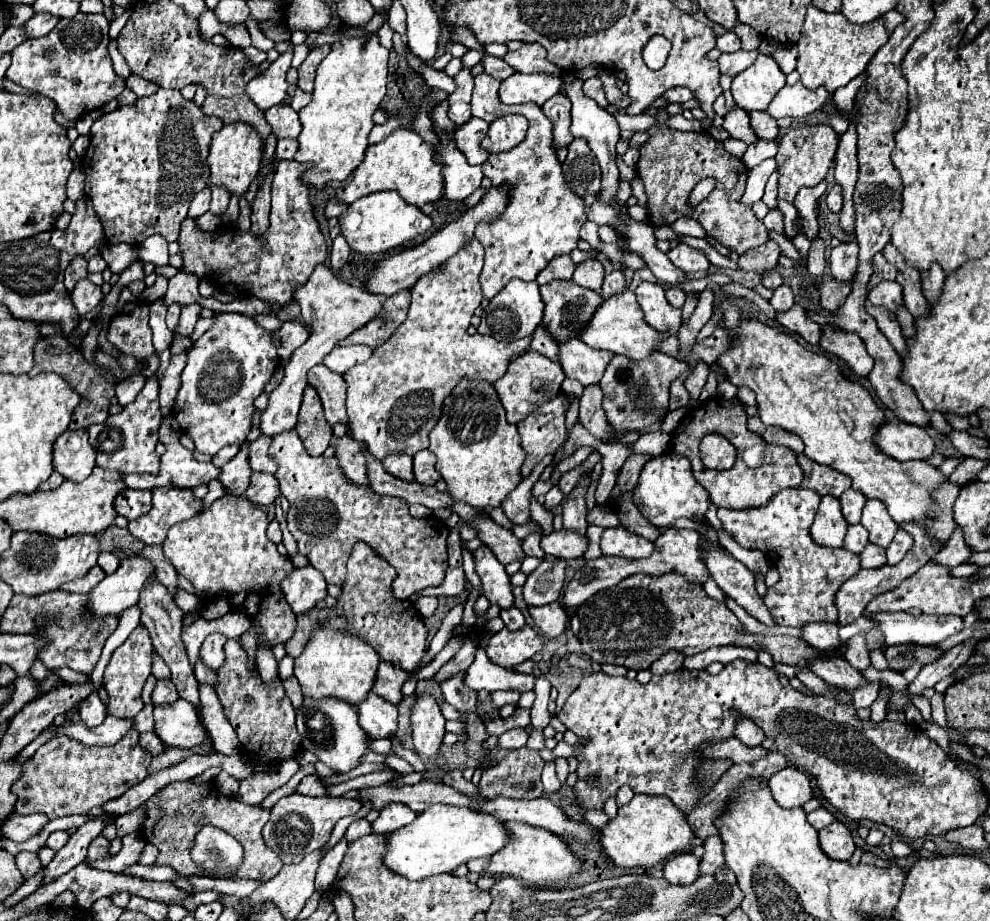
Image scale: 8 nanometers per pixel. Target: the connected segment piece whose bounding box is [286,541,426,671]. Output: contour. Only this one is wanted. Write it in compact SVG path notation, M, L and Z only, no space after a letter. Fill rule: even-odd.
M358 541L348 559L348 577L342 585L338 605L334 609L312 609L310 613L302 613L302 617L298 617L298 633L294 633L290 641L286 641L286 653L296 659L298 653L302 653L308 645L310 635L316 627L342 615L350 633L358 635L362 641L372 645L384 661L404 671L416 671L420 667L422 657L426 655L426 627L422 615L416 611L412 601L400 601L392 595L390 585L394 577L396 569L384 557L380 557L368 543Z

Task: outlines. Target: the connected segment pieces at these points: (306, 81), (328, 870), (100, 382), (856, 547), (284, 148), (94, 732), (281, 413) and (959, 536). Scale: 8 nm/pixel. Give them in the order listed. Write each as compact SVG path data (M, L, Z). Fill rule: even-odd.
M320 45L310 51L310 55L304 59L304 63L298 67L298 85L304 91L314 89L314 77L316 77L316 67L322 63L322 59L330 53L330 45Z
M344 837L321 859L315 879L316 891L324 893L332 887L347 849L347 840Z
M48 335L48 337L40 337L36 349L34 349L34 367L28 375L38 375L42 371L50 371L50 373L58 373L60 377L64 377L82 397L82 403L74 409L74 417L70 423L70 429L88 429L94 423L104 423L110 417L110 393L114 393L114 383L106 381L104 377L100 377L94 367L90 367L82 353L62 335Z
M858 523L858 525L850 525L844 537L844 549L852 551L852 553L862 553L862 549L868 545L868 533L866 529Z
M282 139L276 145L276 157L278 159L292 159L296 149L298 149L298 141L296 139Z
M106 717L106 721L102 725L98 725L96 729L86 729L86 725L82 725L82 721L60 725L56 735L74 737L76 741L80 741L84 745L116 745L132 729L134 729L132 719Z
M318 265L314 269L314 273L310 275L310 279L304 285L298 285L294 289L294 299L300 303L302 319L304 319L304 323L308 323L312 327L312 335L308 337L308 341L302 347L298 347L292 353L292 359L284 371L286 373L284 379L270 393L270 405L260 413L260 421L262 421L260 429L264 431L264 435L280 435L284 431L294 429L296 415L298 415L298 409L302 403L302 391L308 385L306 383L308 369L312 365L320 363L338 345L338 341L346 339L352 331L364 327L382 309L380 295L366 293L358 287L352 287L352 285L340 281L326 265Z
M957 526L945 548L940 550L931 560L953 568L964 563L963 561L967 560L973 553L970 547L963 544L963 532Z

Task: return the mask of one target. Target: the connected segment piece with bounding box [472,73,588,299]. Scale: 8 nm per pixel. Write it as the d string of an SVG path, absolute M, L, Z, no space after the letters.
M486 73L474 77L472 115L484 119L486 123L492 123L494 119L510 115L510 113L524 115L530 121L530 129L528 129L526 139L520 145L516 145L514 149L510 149L502 155L490 155L488 161L482 163L482 171L486 177L492 179L492 185L500 185L500 183L512 185L512 197L510 197L510 203L508 203L504 215L498 221L494 221L494 225L478 225L478 233L476 233L476 239L482 243L484 251L486 251L484 269L480 273L480 287L482 287L482 295L486 299L492 299L514 277L518 277L522 281L534 281L536 275L550 263L550 259L554 259L558 255L568 255L572 249L576 249L578 239L580 239L580 229L588 221L584 199L580 199L576 193L572 193L566 187L562 167L560 167L562 163L558 161L556 149L552 143L554 141L552 125L546 119L546 115L542 113L542 109L538 105L504 105L498 99L498 81L496 79L492 79Z

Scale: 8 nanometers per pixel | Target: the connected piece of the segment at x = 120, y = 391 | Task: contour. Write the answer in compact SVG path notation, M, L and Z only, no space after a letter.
M136 373L136 375L130 375L128 379L122 379L116 383L116 397L120 401L120 405L128 405L136 399L136 395L142 391L146 383L146 377L142 373Z

